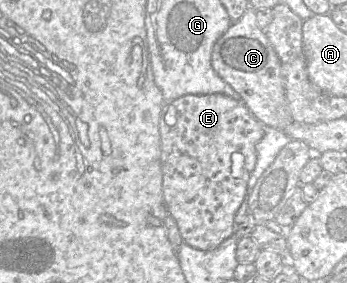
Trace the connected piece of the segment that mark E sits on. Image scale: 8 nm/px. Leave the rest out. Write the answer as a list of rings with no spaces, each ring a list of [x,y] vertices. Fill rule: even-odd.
[[[224,94],[184,95],[173,101],[164,101],[159,118],[160,136],[160,165],[162,168],[163,195],[167,207],[167,214],[173,216],[183,241],[199,250],[208,251],[219,246],[233,235],[235,231],[234,217],[240,208],[246,193],[247,184],[255,167],[256,145],[264,135],[264,124],[257,120],[245,104]]]

